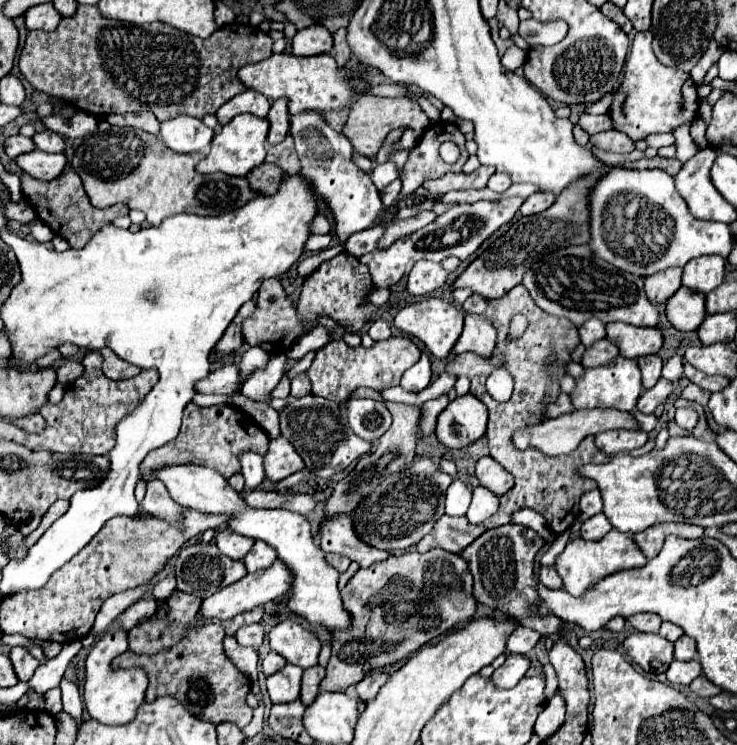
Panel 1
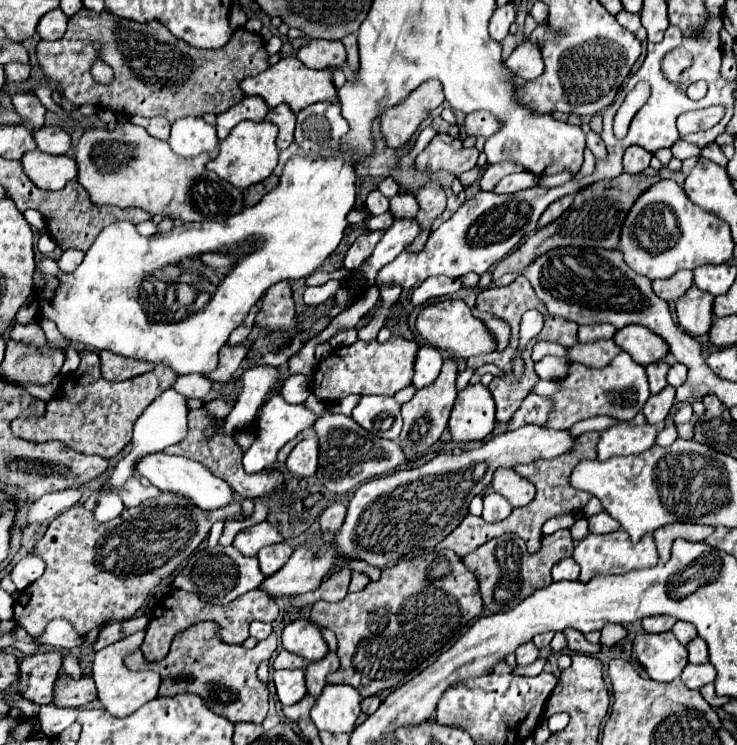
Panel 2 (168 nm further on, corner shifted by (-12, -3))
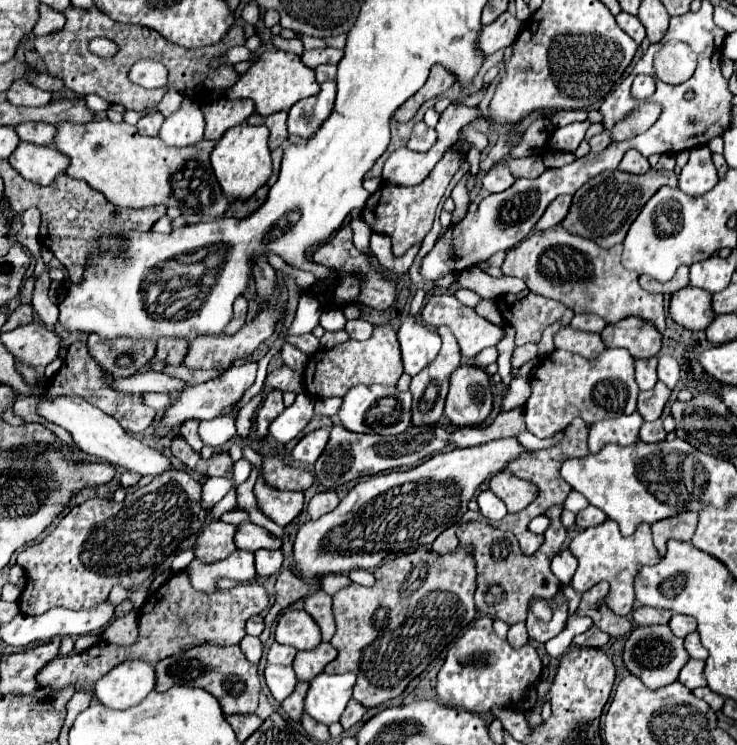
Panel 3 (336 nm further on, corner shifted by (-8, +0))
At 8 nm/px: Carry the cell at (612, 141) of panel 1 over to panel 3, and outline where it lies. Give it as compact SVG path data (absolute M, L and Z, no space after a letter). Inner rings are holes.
M630 149L630 151L626 151L618 169L626 171L626 173L646 173L650 169L650 163L642 153L638 153L636 149Z

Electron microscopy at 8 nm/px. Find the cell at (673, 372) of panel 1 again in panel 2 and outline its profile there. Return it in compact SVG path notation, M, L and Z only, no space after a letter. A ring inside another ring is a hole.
M674 364L670 368L670 372L668 372L668 384L678 388L684 382L686 382L686 368L684 368L684 364Z

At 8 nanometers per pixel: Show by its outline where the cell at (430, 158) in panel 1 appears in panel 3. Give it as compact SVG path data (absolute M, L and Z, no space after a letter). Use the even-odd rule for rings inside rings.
M420 121L420 123L414 125L412 135L410 135L406 147L410 151L428 151L434 143L436 143L436 131L430 129L430 127L426 127L424 121Z

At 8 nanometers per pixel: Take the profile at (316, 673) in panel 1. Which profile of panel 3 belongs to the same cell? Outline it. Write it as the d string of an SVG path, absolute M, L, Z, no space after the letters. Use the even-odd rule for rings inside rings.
M320 643L310 651L298 651L294 657L294 671L300 681L312 681L324 667L338 655L338 651L330 643Z

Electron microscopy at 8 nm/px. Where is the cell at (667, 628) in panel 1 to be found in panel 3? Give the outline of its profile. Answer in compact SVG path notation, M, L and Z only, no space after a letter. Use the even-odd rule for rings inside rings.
M672 615L672 619L670 619L668 625L670 625L672 633L678 635L678 637L686 637L688 633L696 631L696 627L698 627L696 619L688 617L688 615Z

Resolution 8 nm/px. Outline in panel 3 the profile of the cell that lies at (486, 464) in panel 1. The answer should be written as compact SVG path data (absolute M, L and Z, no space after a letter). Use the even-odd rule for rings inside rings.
M508 469L496 473L490 479L490 491L504 501L508 513L518 513L536 499L536 485L516 477Z

